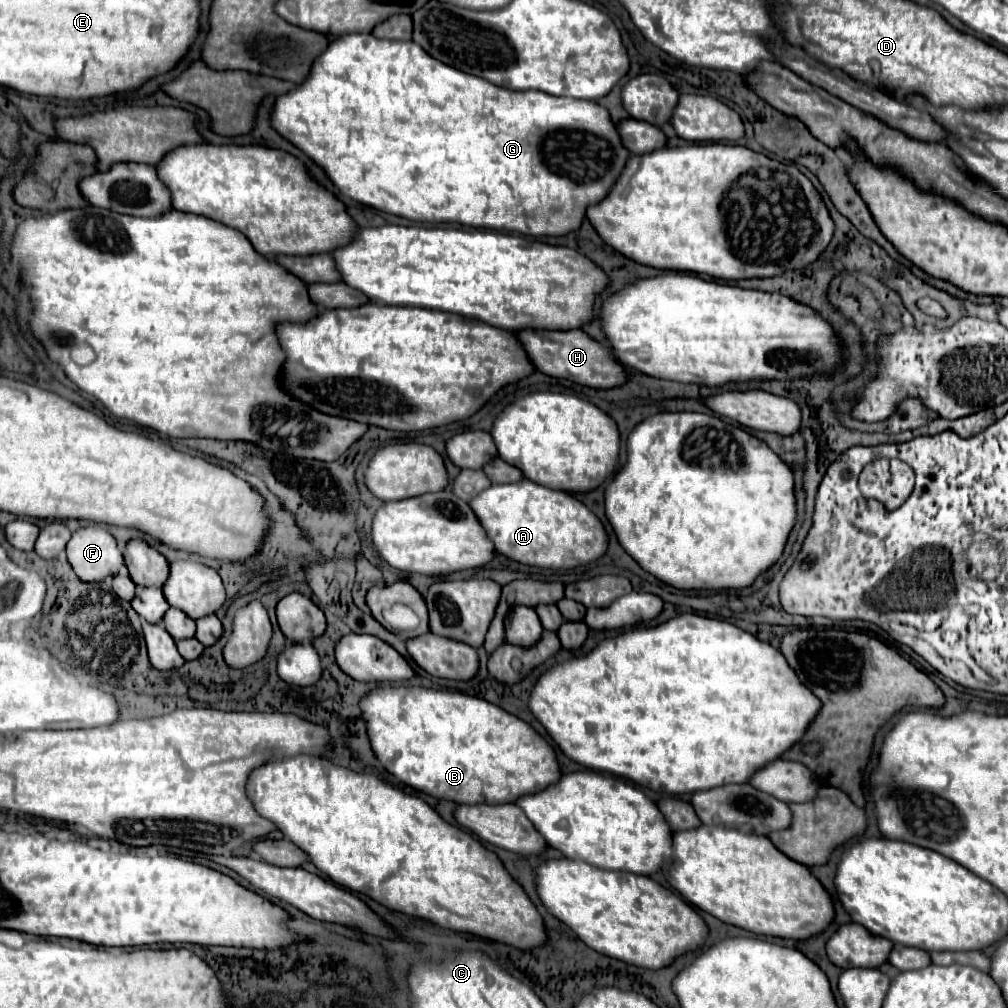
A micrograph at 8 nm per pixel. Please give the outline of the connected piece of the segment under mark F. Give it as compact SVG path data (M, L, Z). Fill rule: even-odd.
M87 523L73 533L67 543L67 559L83 581L101 581L111 577L123 565L117 541L97 523Z

